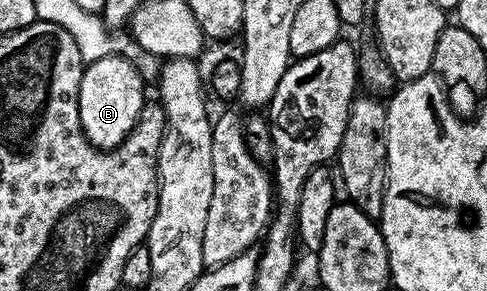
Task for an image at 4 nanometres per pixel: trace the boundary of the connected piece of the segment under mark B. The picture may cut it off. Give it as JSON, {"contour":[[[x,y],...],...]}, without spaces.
{"contour":[[[109,55],[91,62],[84,74],[78,77],[78,100],[80,103],[80,122],[86,139],[96,149],[113,149],[118,147],[130,135],[142,107],[146,103],[144,97],[144,81],[140,73],[124,57]]]}

